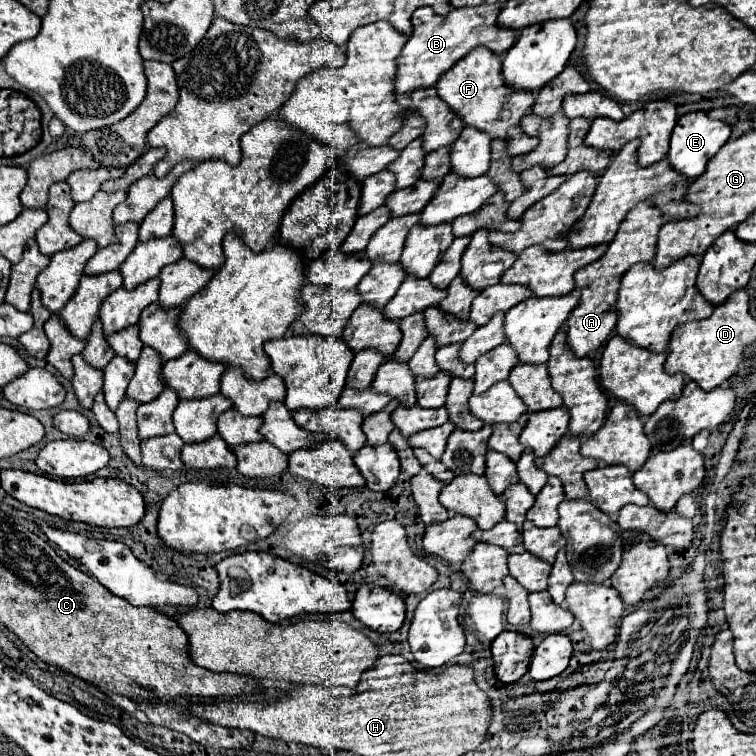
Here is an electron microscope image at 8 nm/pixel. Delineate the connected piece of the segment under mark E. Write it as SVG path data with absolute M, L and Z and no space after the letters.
M688 112L684 114L672 132L670 150L668 150L668 164L686 178L696 178L704 172L708 160L726 144L730 136L730 126L722 120L710 120L704 112Z

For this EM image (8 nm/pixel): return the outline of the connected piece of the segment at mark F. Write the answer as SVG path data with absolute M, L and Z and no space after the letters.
M476 48L470 54L466 54L460 62L456 62L436 84L438 96L452 108L456 116L466 126L472 126L476 130L486 132L492 138L502 138L508 140L508 152L512 156L516 154L526 154L530 152L538 140L528 138L520 130L520 118L528 114L528 110L534 104L532 94L512 94L512 90L504 90L500 86L500 58L492 54L488 48Z

